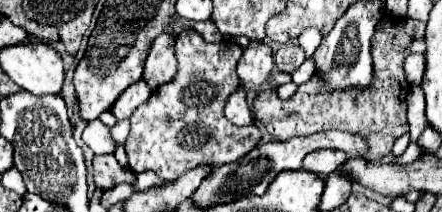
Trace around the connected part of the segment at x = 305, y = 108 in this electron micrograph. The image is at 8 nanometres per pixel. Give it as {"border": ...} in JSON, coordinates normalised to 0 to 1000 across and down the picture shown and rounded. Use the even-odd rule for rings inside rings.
{"border":[[[889,85],[885,123],[853,132],[853,151],[844,160],[844,377],[830,415],[744,425],[731,368],[713,349],[699,387],[681,396],[672,443],[654,472],[631,472],[618,425],[581,434],[572,472],[572,547],[631,670],[654,660],[658,642],[704,642],[731,613],[821,632],[835,670],[830,764],[862,755],[885,726],[898,642],[925,623],[916,453],[930,406],[916,368],[912,283],[921,274],[921,226],[930,217],[930,198],[930,170],[921,170],[916,151],[916,85]]]}

